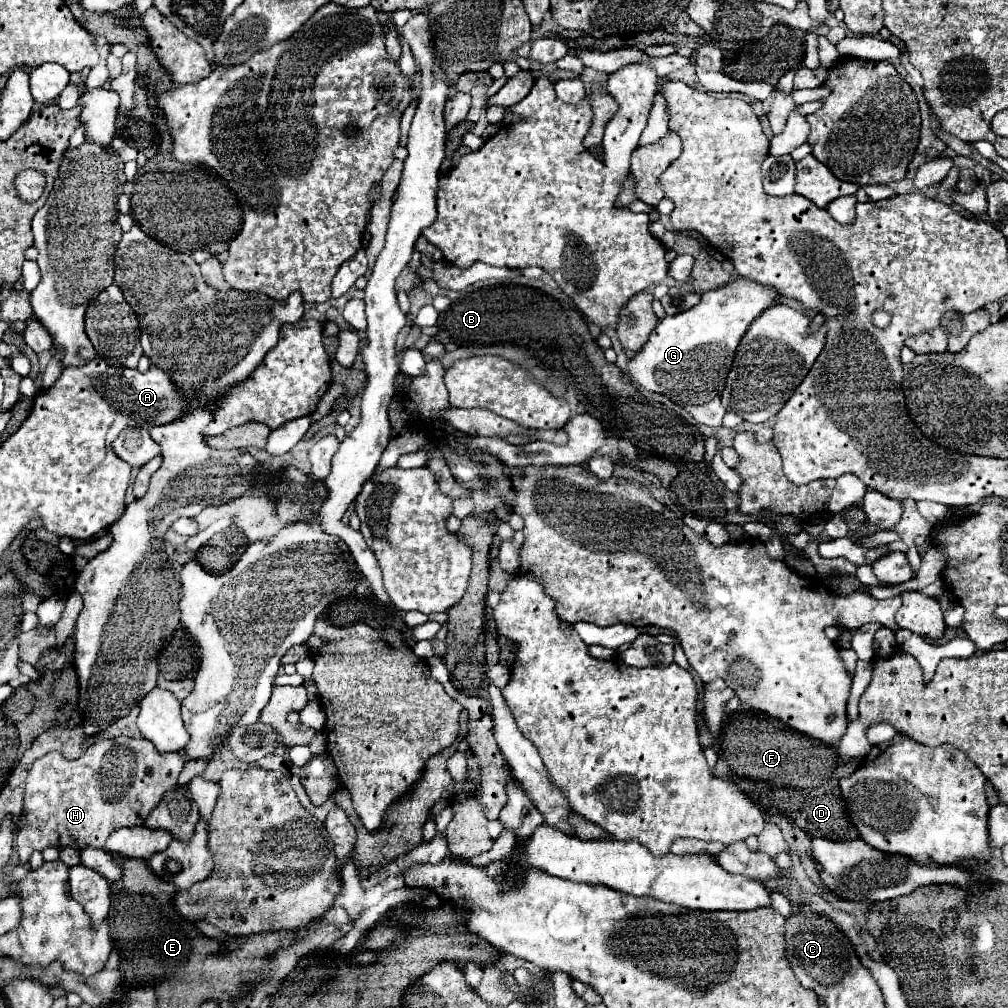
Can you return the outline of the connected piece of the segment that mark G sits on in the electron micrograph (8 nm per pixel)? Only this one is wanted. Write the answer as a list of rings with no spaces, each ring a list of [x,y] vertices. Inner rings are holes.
[[[737,278],[719,290],[705,292],[699,304],[675,316],[665,316],[657,324],[643,348],[629,358],[629,376],[637,380],[641,388],[665,394],[683,406],[699,424],[721,426],[725,412],[721,392],[739,340],[751,320],[777,300],[779,294],[775,290],[749,278]]]

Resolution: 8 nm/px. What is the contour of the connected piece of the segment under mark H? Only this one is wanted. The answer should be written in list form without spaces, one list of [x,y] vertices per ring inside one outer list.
[[[97,738],[87,752],[79,760],[67,760],[59,752],[49,752],[33,762],[27,774],[25,786],[25,804],[23,810],[27,814],[27,826],[15,834],[15,846],[21,862],[25,864],[35,850],[43,850],[47,846],[65,848],[71,846],[81,850],[83,846],[103,848],[107,836],[121,826],[145,824],[147,814],[159,804],[165,790],[177,784],[177,776],[183,770],[185,760],[181,754],[159,754],[149,740],[143,738]]]

